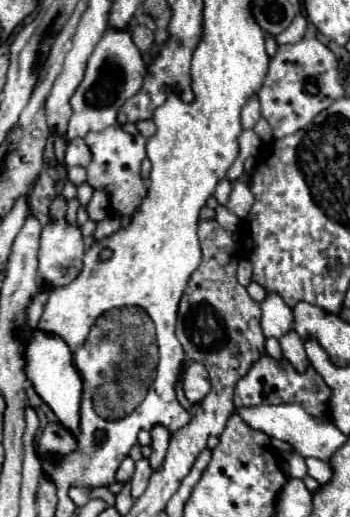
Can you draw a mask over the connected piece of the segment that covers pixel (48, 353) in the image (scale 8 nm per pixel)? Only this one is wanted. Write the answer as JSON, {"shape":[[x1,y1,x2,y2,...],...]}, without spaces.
{"shape":[[34,330,24,334,24,342,28,342,28,354,24,354,28,366,26,376,32,382,36,394,52,408,58,420,76,436,78,420,80,420,80,400,82,400,83,382,80,374,74,368,72,352,64,340,54,334,46,334,42,330]]}

